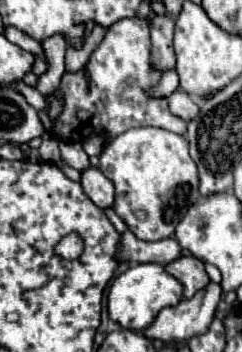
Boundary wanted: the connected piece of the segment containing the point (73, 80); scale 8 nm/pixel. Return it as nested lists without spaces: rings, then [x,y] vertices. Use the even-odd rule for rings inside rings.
[[[141,17],[121,19],[113,23],[99,47],[89,55],[87,63],[77,71],[69,73],[65,71],[61,85],[55,93],[47,95],[47,107],[39,111],[39,119],[43,127],[59,141],[75,143],[89,137],[93,131],[105,131],[107,139],[115,139],[115,135],[121,135],[123,131],[131,127],[141,125],[153,125],[167,131],[175,131],[177,135],[187,133],[187,121],[179,119],[177,115],[171,115],[167,107],[167,97],[151,97],[147,91],[155,87],[161,81],[161,71],[153,69],[149,59],[149,23]],[[55,95],[63,97],[63,111],[57,119],[49,119],[49,105]],[[101,105],[101,123],[99,127],[93,127],[93,117],[97,115],[97,109]]]

